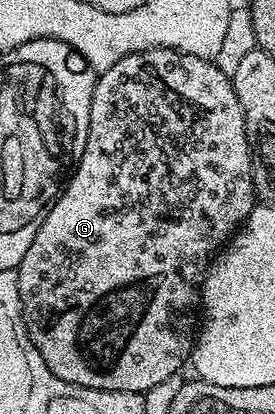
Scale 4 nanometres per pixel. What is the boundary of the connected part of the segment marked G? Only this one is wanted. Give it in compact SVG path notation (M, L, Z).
M147 49L141 53L131 53L122 59L118 59L118 63L114 63L114 67L110 67L96 78L96 86L92 92L92 102L90 103L90 127L86 135L86 147L82 151L82 159L78 163L76 170L72 172L72 176L68 178L68 183L64 186L64 191L61 193L60 198L50 207L42 227L38 227L38 235L34 235L34 243L30 243L30 247L26 247L26 255L22 255L22 263L16 269L18 295L20 296L20 306L24 312L26 331L30 335L34 347L38 347L38 355L42 355L46 367L50 367L50 371L54 371L54 375L58 375L58 379L66 379L66 383L74 383L82 387L101 389L111 393L144 394L150 387L154 387L157 383L162 383L162 379L170 379L177 376L181 372L179 369L186 365L186 362L192 356L192 347L198 336L198 310L202 305L202 286L205 284L206 274L218 250L243 225L244 220L250 215L250 211L255 209L258 204L254 179L252 178L254 158L252 147L249 145L248 136L246 135L242 103L238 103L238 95L232 86L231 76L227 72L223 73L216 64L215 60L199 57L193 53L183 53L173 49Z

